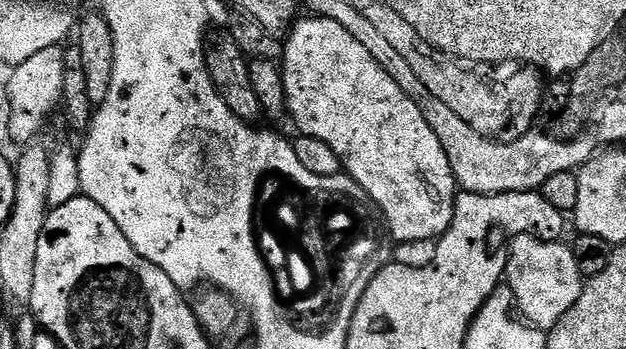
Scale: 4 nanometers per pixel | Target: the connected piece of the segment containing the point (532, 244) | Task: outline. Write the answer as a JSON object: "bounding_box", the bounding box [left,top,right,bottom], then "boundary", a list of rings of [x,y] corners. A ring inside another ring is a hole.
{"bounding_box":[506,234,583,333],"boundary":[[[535,234],[519,235],[509,244],[506,286],[513,293],[518,314],[530,326],[538,327],[544,333],[555,327],[557,321],[561,321],[561,317],[565,317],[565,313],[573,309],[573,305],[577,305],[583,292],[583,274],[581,269],[577,269],[574,250],[565,244],[563,241],[546,243]]]}

